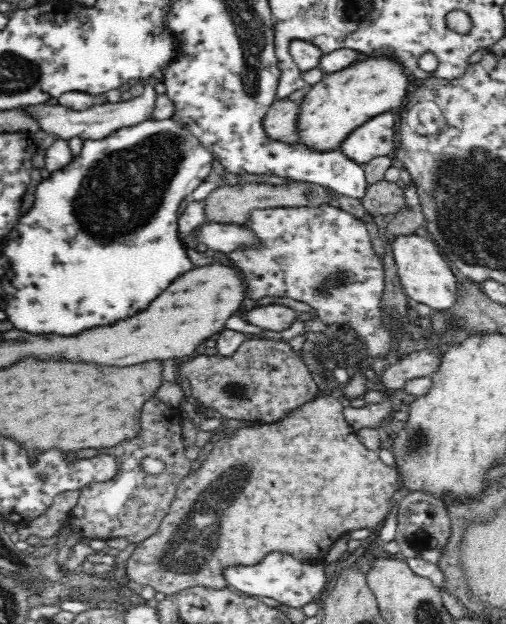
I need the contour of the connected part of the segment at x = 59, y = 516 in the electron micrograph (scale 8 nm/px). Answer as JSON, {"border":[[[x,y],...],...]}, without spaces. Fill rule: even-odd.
{"border":[[[80,490],[59,493],[54,497],[52,505],[30,521],[30,525],[17,526],[16,538],[27,539],[29,535],[38,535],[40,538],[48,538],[57,535],[64,522],[68,522],[71,509],[78,501]]]}

